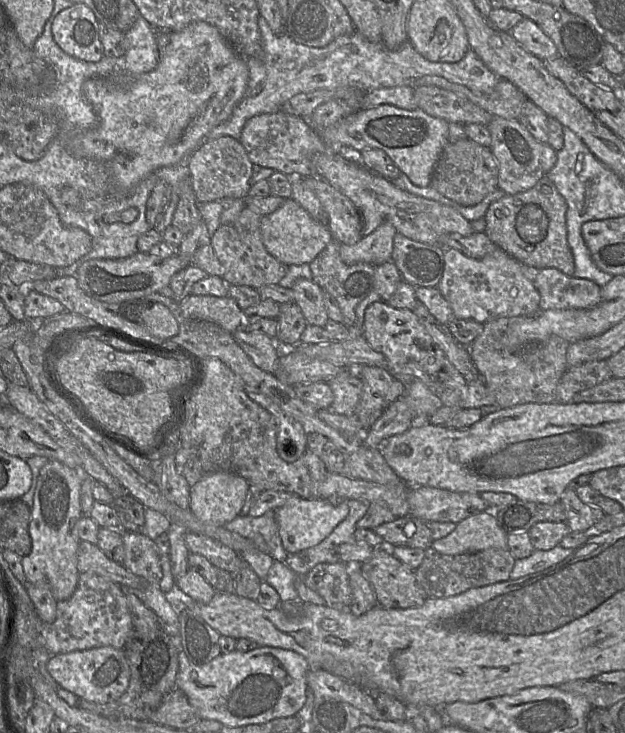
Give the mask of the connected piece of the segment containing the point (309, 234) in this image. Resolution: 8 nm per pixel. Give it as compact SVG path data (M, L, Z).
M292 198L285 199L277 210L262 217L261 236L266 250L287 266L310 264L333 239L328 226L316 222Z

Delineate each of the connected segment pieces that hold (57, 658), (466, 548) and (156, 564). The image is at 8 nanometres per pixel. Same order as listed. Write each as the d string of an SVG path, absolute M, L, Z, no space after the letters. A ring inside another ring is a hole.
M112 646L51 655L46 667L60 688L88 702L103 704L118 699L129 685L130 669L124 650Z
M488 510L459 522L446 537L431 547L445 555L473 553L489 548L506 549L507 534L499 526L494 511Z
M122 531L124 567L149 583L160 583L163 573L159 552L154 540L142 533Z

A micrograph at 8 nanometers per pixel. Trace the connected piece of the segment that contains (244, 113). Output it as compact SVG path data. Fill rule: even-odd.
M261 15L258 26L264 44L263 58L246 59L249 80L242 99L230 118L213 128L203 142L222 136L240 141L242 129L252 117L281 111L282 105L293 96L319 89L351 87L370 92L380 88L412 87L413 80L433 75L462 85L475 94L486 94L502 79L489 70L471 49L457 63L431 62L418 53L409 40L396 50L388 50L382 41L368 41L355 31L352 35L336 38L325 47L315 48L296 43L286 32L274 33Z

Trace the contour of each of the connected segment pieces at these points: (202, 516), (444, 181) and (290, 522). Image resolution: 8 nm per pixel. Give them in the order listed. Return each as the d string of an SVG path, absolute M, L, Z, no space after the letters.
M228 471L204 474L190 488L190 510L202 522L224 526L241 512L249 483Z
M469 138L448 143L434 167L430 187L462 206L478 204L498 189L498 165L490 148Z
M294 496L275 510L283 547L288 554L296 554L321 543L349 514L347 500L326 500Z

